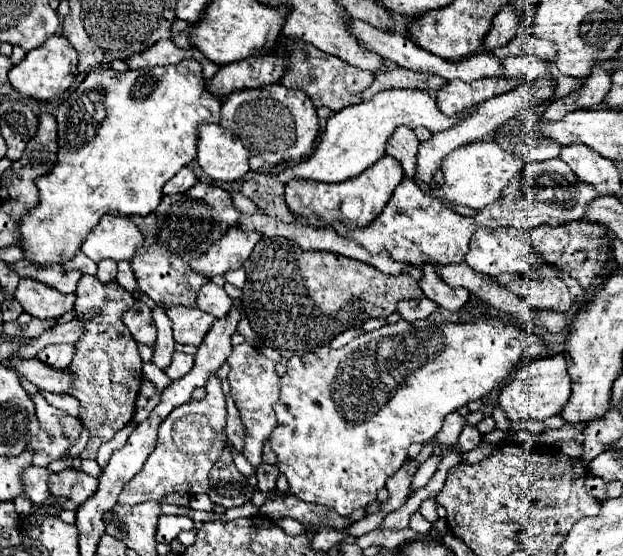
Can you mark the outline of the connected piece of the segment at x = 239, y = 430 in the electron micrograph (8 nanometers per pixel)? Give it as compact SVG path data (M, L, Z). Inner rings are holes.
M231 396L225 398L227 400L227 426L225 426L225 432L227 432L227 440L233 444L233 448L237 452L243 450L243 424L241 424L241 418L237 414L237 408L235 408L235 402Z

